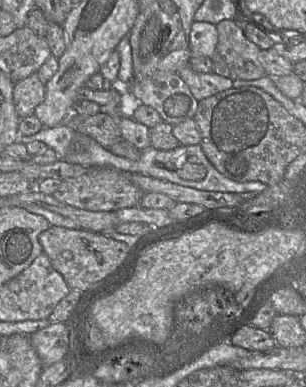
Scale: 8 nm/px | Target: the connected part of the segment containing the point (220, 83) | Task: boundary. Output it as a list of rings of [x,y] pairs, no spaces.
[[[190,65],[181,68],[177,74],[188,85],[198,101],[233,87],[232,79],[218,75],[215,72],[195,72]]]

